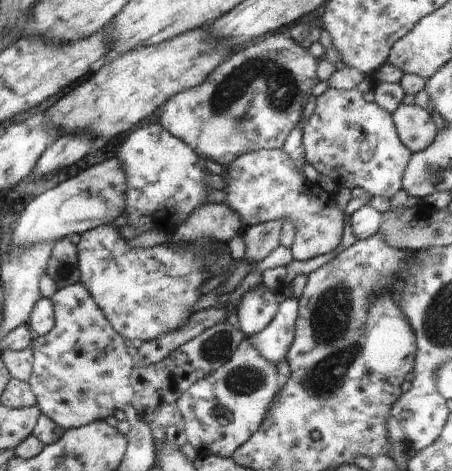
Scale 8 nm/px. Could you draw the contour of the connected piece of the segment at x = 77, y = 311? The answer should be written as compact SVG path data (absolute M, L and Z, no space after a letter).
M80 282L59 288L50 300L55 309L55 327L46 335L34 336L30 346L33 350L33 369L28 381L40 412L66 430L83 427L112 416L115 410L123 410L135 396L132 386L135 361L126 351L123 337L114 332L115 327L104 318L103 309Z

